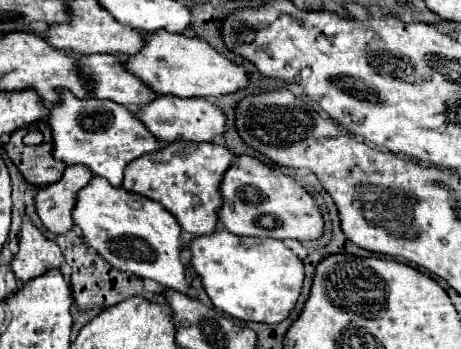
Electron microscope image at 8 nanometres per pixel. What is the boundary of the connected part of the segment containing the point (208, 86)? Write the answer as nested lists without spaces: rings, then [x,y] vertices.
[[[157,31],[147,37],[149,43],[137,55],[129,57],[127,69],[143,79],[149,87],[153,87],[159,95],[221,97],[249,85],[249,73],[243,65],[229,61],[199,37],[169,35],[167,31]]]

